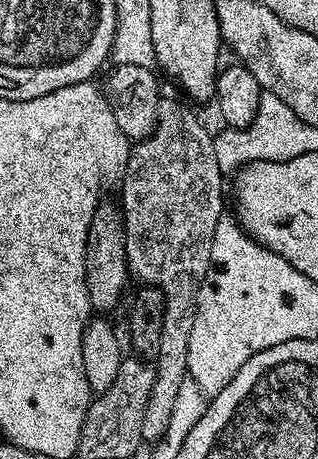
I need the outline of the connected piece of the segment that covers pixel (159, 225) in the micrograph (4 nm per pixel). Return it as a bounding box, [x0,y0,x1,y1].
[119,100,224,443]

